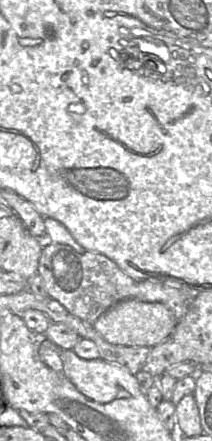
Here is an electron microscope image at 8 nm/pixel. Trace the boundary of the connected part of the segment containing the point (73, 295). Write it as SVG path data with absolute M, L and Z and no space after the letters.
M45 241L37 273L42 277L49 297L91 325L117 302L130 298L138 283L103 254L90 251L80 254L69 245Z

